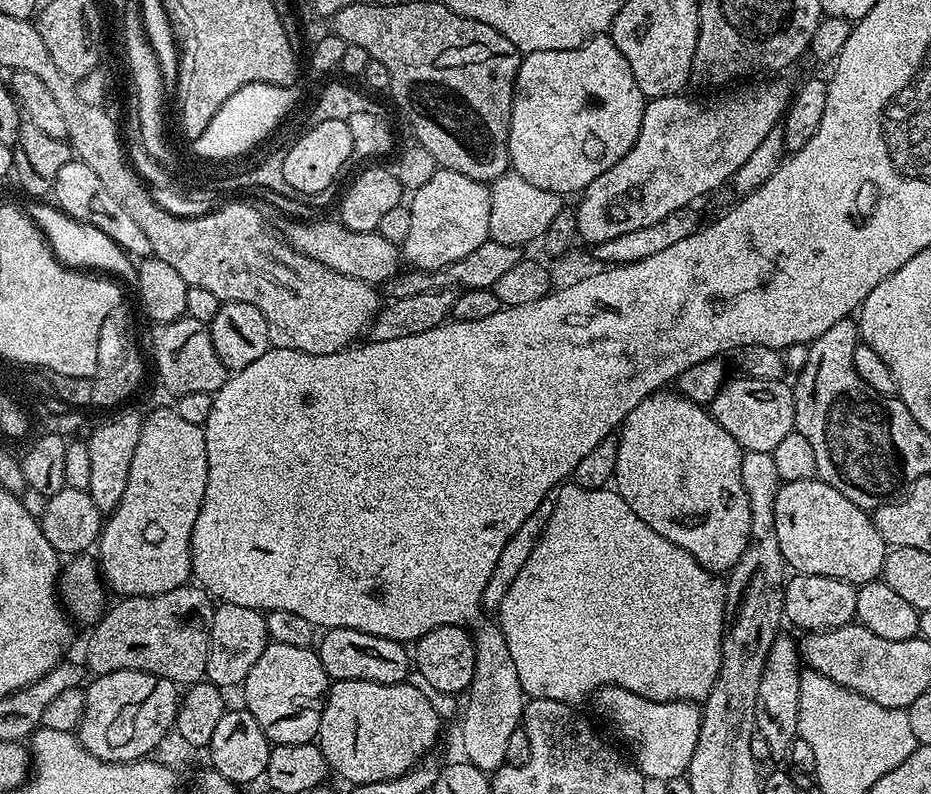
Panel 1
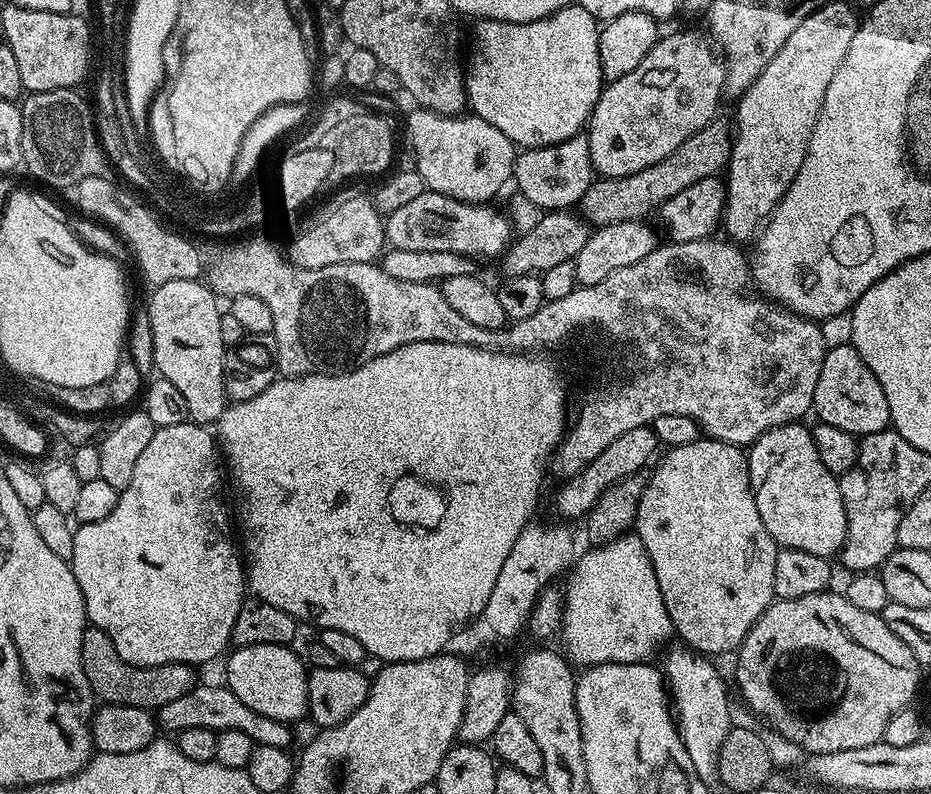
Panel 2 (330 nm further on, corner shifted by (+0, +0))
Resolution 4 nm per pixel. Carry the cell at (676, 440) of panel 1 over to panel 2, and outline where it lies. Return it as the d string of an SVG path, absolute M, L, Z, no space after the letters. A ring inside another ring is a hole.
M697 438L686 446L667 449L659 457L658 463L651 469L646 490L642 490L642 498L638 502L638 514L634 525L634 534L646 546L646 554L650 554L650 562L654 566L654 574L658 578L658 590L662 590L662 602L666 602L666 614L670 614L672 631L681 636L683 643L701 656L717 658L723 652L735 653L746 634L751 630L760 615L774 603L774 558L778 546L770 538L766 526L762 526L762 518L758 515L758 506L754 502L754 494L750 486L748 458L745 449L738 444L727 444L721 440Z

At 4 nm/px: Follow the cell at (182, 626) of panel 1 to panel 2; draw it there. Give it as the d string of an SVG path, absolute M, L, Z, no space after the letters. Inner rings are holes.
M87 627L82 638L82 666L92 687L92 695L105 704L138 706L149 710L159 710L166 702L174 702L197 687L197 669L191 664L163 664L139 668L128 664L114 650L114 642L102 628Z

